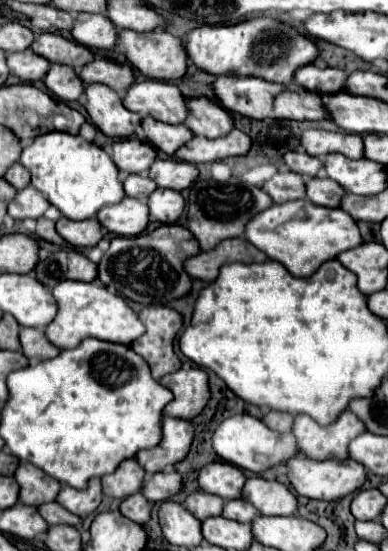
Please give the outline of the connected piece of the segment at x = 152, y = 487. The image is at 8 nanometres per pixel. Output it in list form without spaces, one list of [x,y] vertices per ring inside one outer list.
[[[164,469],[164,471],[158,471],[154,475],[148,475],[144,479],[144,485],[142,485],[140,493],[150,503],[162,503],[162,501],[170,499],[174,493],[178,493],[180,487],[182,487],[180,475],[172,469]]]

